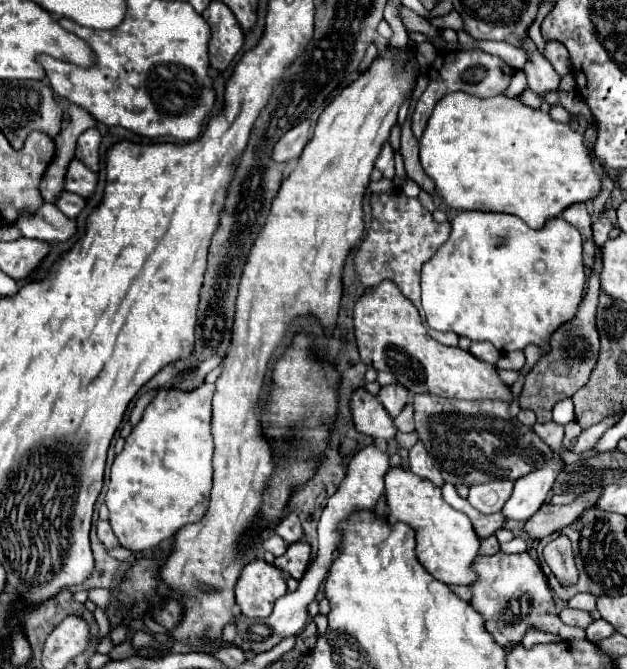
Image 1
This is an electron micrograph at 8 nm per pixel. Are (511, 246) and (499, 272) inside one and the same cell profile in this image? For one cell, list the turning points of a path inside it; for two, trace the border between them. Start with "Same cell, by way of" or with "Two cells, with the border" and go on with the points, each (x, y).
Same cell, by way of (505, 258)

